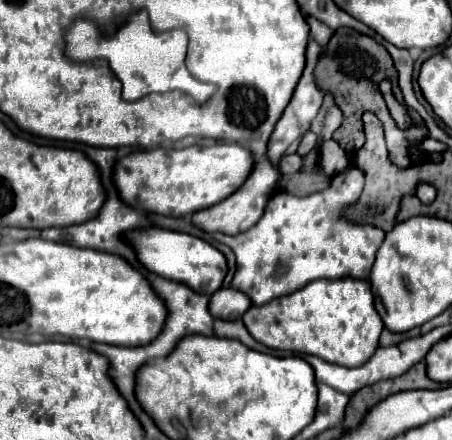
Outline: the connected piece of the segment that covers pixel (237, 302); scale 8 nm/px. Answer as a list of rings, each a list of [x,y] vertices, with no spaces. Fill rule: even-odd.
[[[234,287],[218,289],[210,297],[210,313],[216,319],[240,319],[252,305],[250,297]]]

